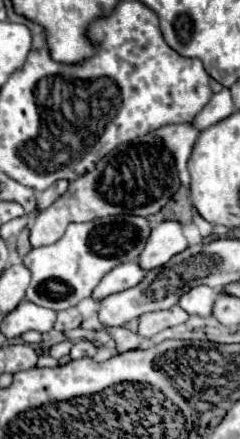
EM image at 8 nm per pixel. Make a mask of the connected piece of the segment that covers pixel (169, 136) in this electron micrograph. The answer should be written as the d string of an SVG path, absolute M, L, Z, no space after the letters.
M191 123L165 125L157 131L151 131L149 135L137 137L133 143L117 147L105 155L105 159L99 159L93 171L81 175L81 179L75 179L65 195L39 213L31 227L31 245L43 247L59 241L67 225L73 221L93 221L97 217L109 215L147 217L157 213L179 189L179 173L187 169L187 159L197 133L199 131Z

